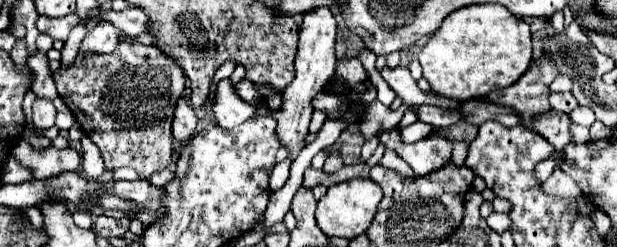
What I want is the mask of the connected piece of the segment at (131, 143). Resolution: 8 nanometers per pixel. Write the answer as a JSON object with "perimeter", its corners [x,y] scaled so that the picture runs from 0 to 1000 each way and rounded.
{"perimeter":[[[201,166],[175,223],[146,215],[143,231],[126,231],[117,279],[94,279],[88,328],[100,409],[113,433],[136,538],[159,587],[175,692],[214,676],[227,725],[240,725],[250,692],[279,660],[279,474],[285,409],[298,393],[301,320],[295,279],[256,190]]]}

